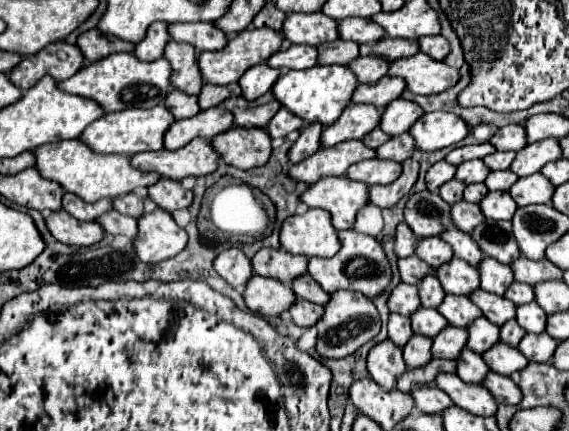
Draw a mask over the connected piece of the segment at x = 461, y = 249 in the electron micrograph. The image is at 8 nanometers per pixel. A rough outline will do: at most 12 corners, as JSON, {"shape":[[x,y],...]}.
{"shape":[[448,228],[440,238],[452,246],[456,258],[472,266],[482,252],[470,234]]}

